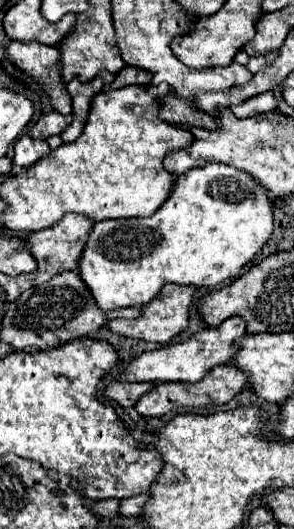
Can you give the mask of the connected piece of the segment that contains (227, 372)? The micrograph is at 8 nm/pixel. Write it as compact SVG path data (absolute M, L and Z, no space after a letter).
M227 363L211 369L199 383L159 383L153 391L149 391L137 401L135 411L139 411L143 417L161 417L167 411L175 411L179 407L201 409L207 405L223 405L231 401L245 385L247 385L247 371L241 371L239 367Z

